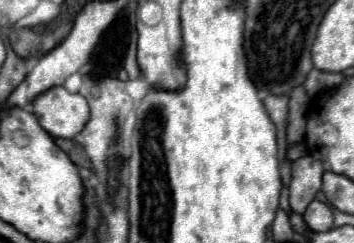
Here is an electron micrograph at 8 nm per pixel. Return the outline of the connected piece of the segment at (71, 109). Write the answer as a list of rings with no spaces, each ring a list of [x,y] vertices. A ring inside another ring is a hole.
[[[63,86],[49,88],[31,104],[39,124],[57,138],[73,138],[87,124],[89,106],[81,94],[71,94]]]

